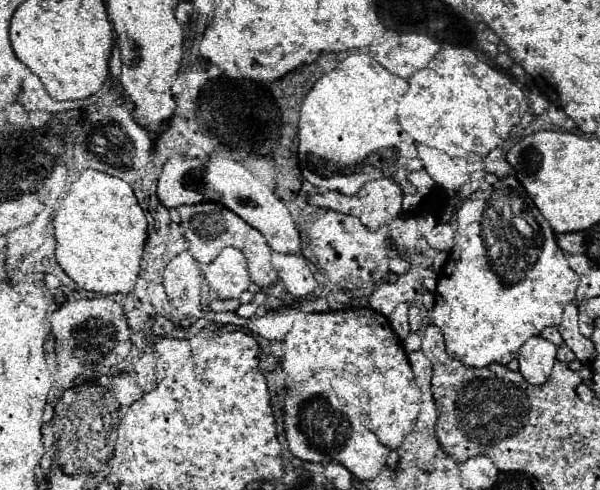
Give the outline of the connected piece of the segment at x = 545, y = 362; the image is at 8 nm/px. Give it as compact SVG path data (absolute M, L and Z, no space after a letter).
M530 337L522 349L520 349L520 373L524 375L524 379L532 385L542 385L554 365L556 359L556 347L542 339L542 337Z

